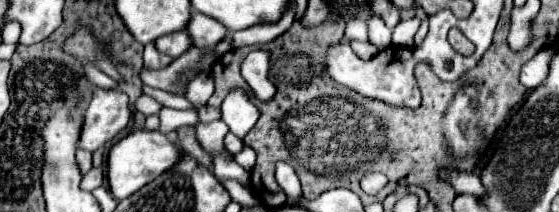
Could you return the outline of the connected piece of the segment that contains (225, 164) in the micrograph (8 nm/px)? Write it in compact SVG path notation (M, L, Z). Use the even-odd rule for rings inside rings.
M216 158L214 160L214 176L218 180L236 180L242 186L250 186L250 174L238 166L232 158L224 160L224 158Z

